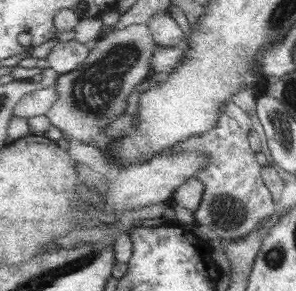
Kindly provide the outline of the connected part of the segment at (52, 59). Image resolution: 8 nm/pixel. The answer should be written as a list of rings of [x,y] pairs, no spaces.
[[[71,34],[71,40],[66,42],[59,41],[48,52],[46,60],[49,62],[49,66],[61,75],[78,68],[78,65],[82,64],[88,54],[89,50],[84,45],[84,42],[76,40]]]

